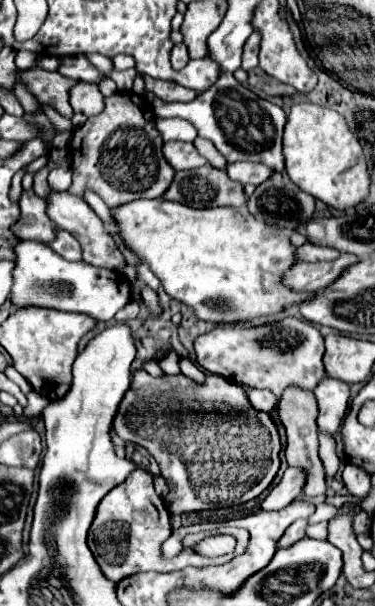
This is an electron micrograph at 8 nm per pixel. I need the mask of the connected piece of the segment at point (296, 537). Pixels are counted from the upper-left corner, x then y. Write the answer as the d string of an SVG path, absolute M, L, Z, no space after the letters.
M297 520L297 522L293 522L287 530L285 530L285 534L281 536L281 540L279 540L279 548L287 548L287 546L293 546L293 542L299 542L299 540L303 540L305 538L305 526L307 526L307 520Z

